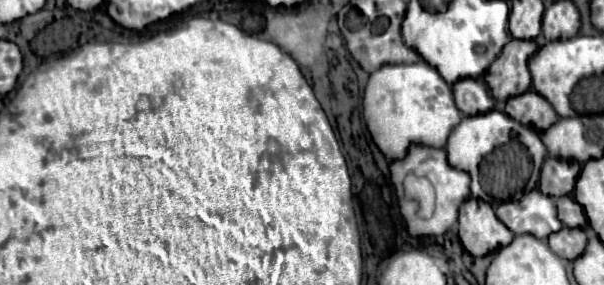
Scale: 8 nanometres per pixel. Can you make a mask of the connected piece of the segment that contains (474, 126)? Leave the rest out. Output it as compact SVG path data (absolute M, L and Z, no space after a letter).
M493 109L493 111L483 113L483 115L463 117L463 121L451 131L447 147L445 147L447 155L449 155L449 165L455 169L461 169L461 171L467 171L471 175L471 197L491 201L491 197L481 189L481 183L479 183L479 163L495 147L507 143L507 131L509 129L519 129L519 127L521 125L517 121L511 121L511 117L507 117L505 113L501 113L499 109Z

